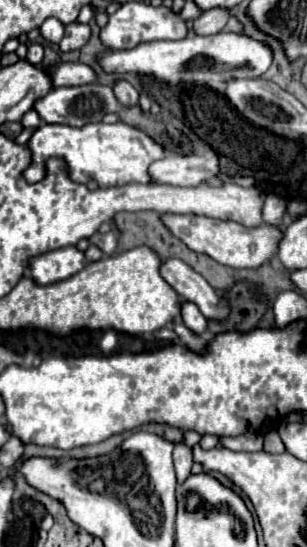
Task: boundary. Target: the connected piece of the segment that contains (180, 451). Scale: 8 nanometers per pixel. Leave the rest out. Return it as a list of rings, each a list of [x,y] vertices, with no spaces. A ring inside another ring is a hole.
[[[185,443],[175,445],[173,451],[173,463],[175,463],[175,471],[177,471],[177,481],[183,483],[189,473],[191,473],[191,465],[193,465],[193,457],[191,457],[191,447]]]

